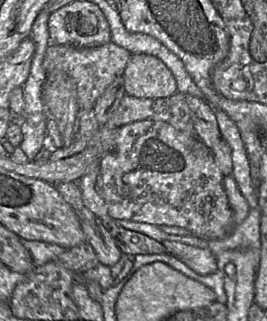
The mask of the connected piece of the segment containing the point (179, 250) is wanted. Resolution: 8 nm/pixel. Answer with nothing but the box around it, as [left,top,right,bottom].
[164,241,217,275]

